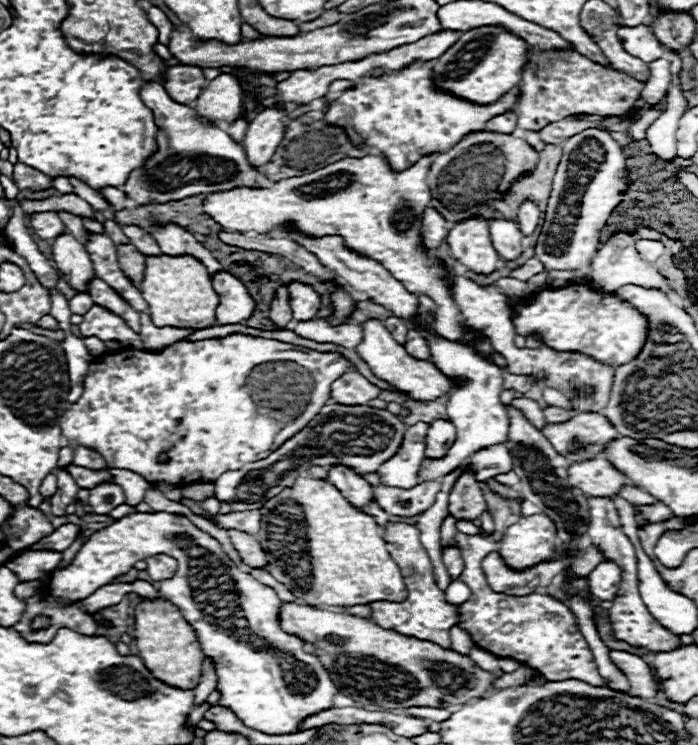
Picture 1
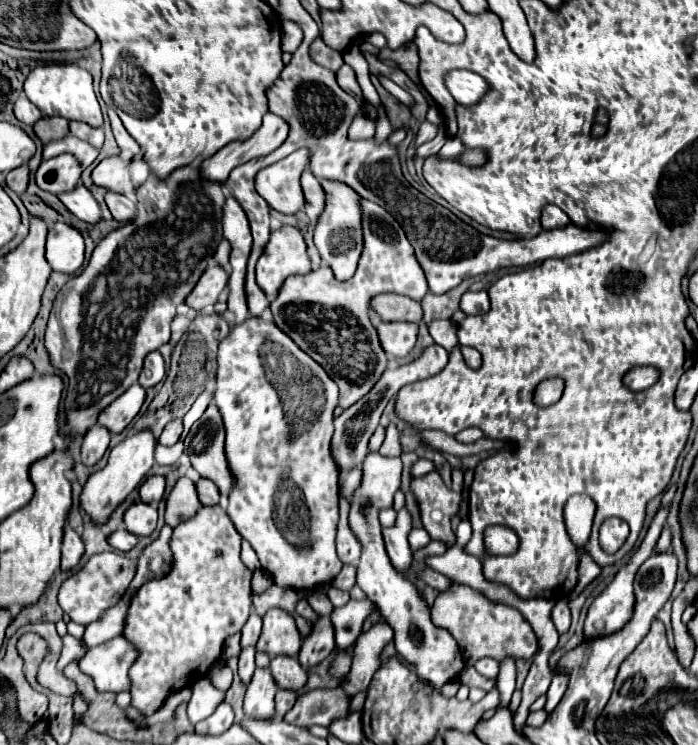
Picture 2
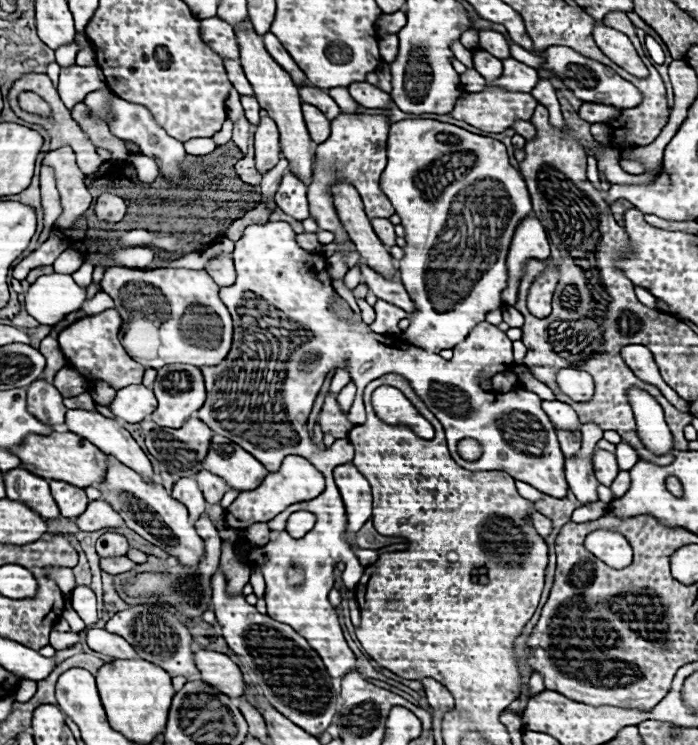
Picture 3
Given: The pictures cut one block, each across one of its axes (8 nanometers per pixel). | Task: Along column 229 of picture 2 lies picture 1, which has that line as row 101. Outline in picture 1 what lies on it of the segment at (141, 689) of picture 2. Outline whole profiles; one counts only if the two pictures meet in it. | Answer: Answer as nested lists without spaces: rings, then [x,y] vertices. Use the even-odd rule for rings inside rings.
[[[575,49],[556,51],[543,50],[534,56],[533,67],[525,68],[516,90],[520,92],[514,112],[518,116],[520,130],[542,130],[550,122],[558,122],[574,114],[596,114],[596,116],[630,116],[634,114],[636,100],[644,88],[644,82],[602,66],[590,58],[578,54]]]

